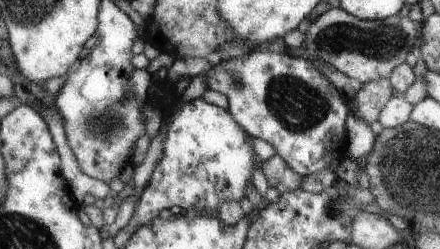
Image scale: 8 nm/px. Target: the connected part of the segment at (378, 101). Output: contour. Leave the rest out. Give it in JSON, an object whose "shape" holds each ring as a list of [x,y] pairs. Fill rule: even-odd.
{"shape":[[[388,78],[363,83],[353,97],[353,114],[361,118],[365,124],[373,124],[391,97],[391,90]]]}

